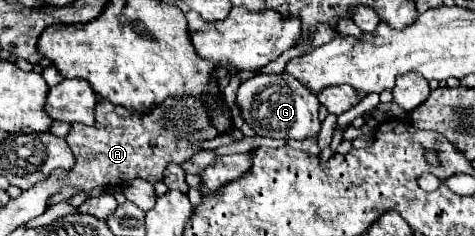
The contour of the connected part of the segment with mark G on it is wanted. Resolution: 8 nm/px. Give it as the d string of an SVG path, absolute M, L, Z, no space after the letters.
M258 73L240 83L236 93L236 103L244 121L256 131L260 137L272 139L304 139L310 135L318 135L318 97L310 93L298 79L288 73L282 75L266 75Z

